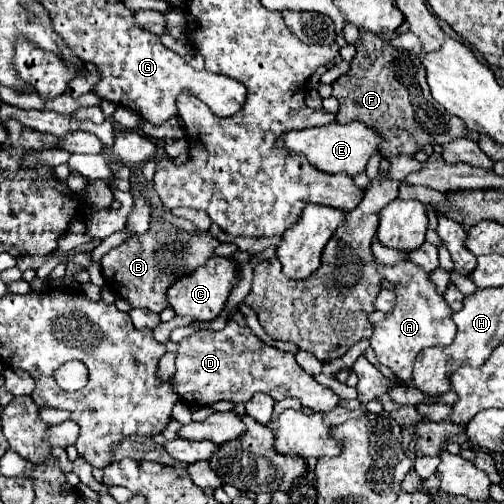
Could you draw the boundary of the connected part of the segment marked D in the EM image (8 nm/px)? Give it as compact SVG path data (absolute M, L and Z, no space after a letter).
M233 320L219 332L197 330L179 342L177 370L173 374L173 390L187 404L211 406L215 402L247 402L253 394L271 394L275 388L285 388L289 398L297 398L301 406L327 412L337 406L337 394L321 386L297 362L295 354L277 350L261 342L249 328L241 328Z

